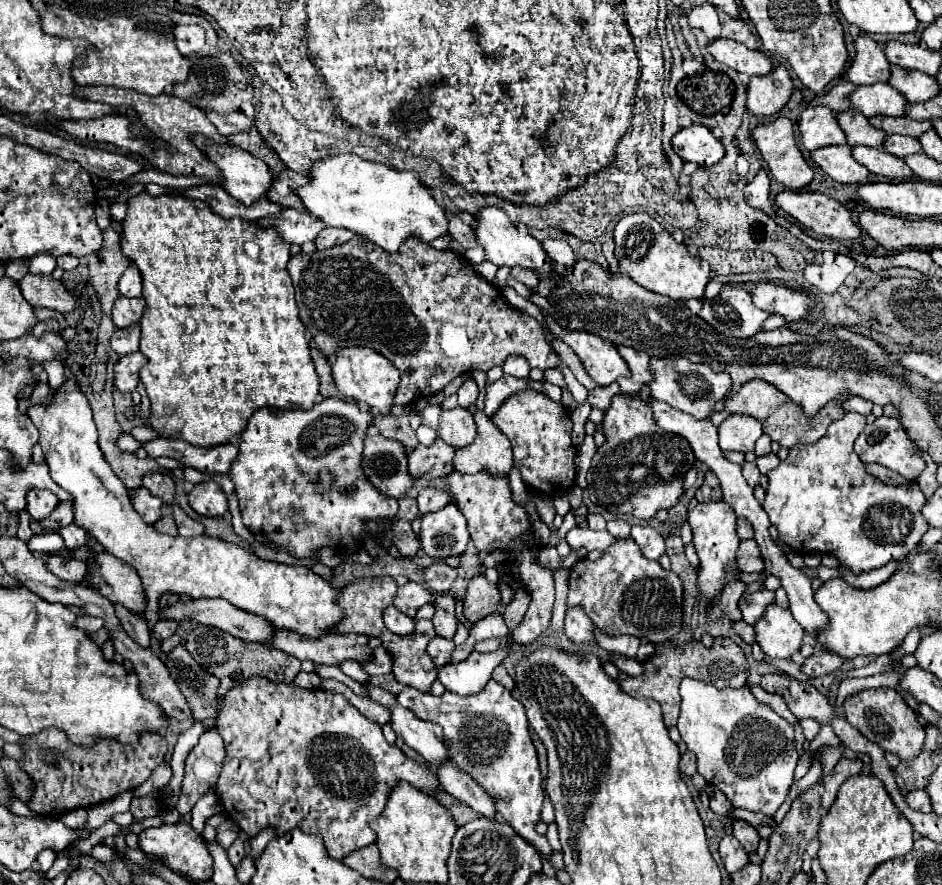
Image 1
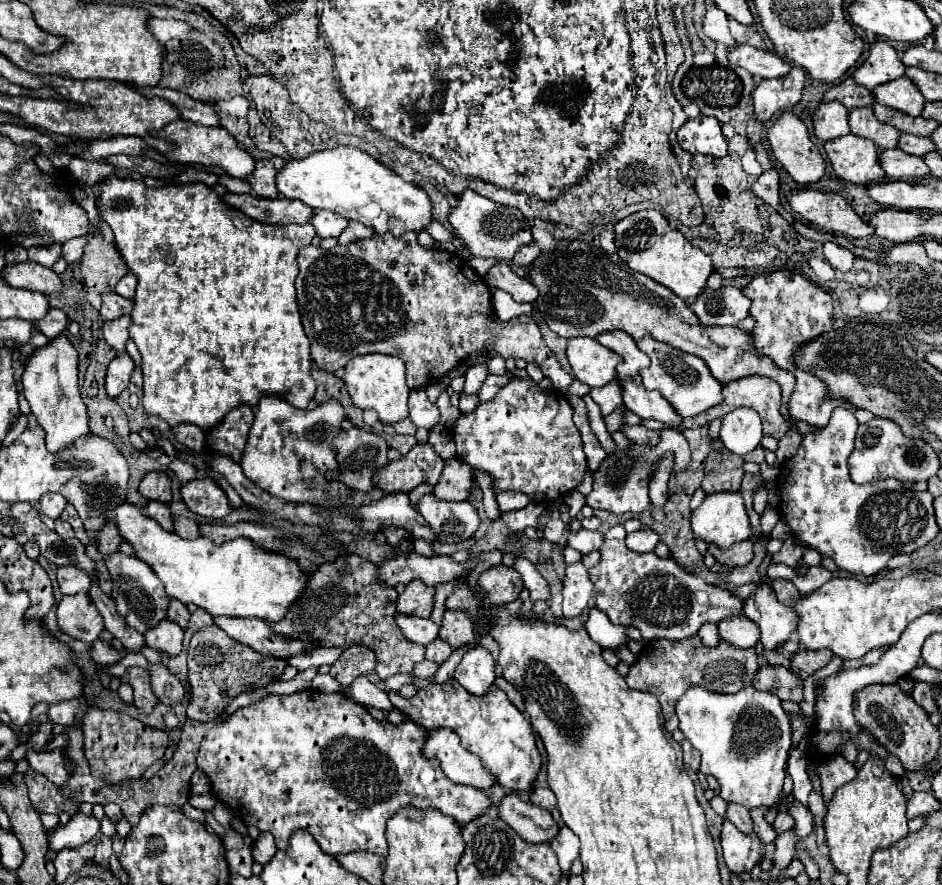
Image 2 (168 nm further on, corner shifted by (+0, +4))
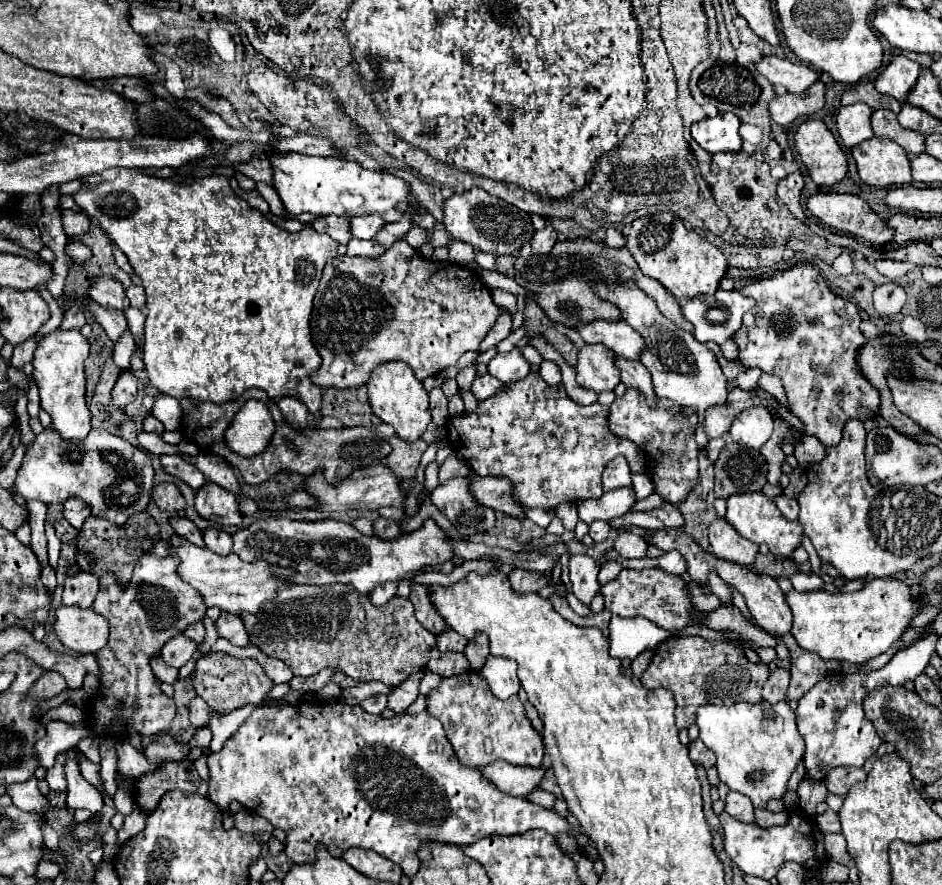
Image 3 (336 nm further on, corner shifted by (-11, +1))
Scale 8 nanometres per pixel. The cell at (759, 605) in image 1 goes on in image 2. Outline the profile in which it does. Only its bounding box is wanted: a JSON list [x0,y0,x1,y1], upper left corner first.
[588,525,744,641]

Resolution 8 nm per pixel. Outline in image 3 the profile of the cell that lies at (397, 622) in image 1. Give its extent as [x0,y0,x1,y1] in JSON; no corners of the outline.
[437,630,467,652]

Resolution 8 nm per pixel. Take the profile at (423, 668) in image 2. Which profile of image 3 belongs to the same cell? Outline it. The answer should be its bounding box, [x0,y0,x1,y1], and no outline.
[387,672,423,714]

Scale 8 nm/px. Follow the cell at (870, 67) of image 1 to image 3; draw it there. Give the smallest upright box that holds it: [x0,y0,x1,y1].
[875,56,921,104]

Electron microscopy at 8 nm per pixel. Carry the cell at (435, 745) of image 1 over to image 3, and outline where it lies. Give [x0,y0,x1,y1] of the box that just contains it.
[481,760,547,798]

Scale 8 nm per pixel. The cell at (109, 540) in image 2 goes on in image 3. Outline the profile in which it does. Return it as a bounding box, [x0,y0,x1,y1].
[77,512,161,586]

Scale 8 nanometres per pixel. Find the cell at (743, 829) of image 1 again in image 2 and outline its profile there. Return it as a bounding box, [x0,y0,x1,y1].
[726,803,752,835]

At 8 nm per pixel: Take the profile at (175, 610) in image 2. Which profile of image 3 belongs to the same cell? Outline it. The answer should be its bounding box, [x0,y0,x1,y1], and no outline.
[183,622,205,644]

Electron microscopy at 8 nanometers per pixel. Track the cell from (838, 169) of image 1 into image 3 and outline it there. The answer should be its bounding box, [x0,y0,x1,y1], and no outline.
[853,136,913,188]

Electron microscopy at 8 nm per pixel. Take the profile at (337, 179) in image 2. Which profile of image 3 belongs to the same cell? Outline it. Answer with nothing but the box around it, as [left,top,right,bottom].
[269,150,413,222]

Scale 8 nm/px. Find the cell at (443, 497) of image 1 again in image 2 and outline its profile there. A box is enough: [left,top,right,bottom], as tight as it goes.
[432,457,472,501]

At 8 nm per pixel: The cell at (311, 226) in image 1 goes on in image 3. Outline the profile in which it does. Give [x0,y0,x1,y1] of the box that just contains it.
[349,214,387,240]

